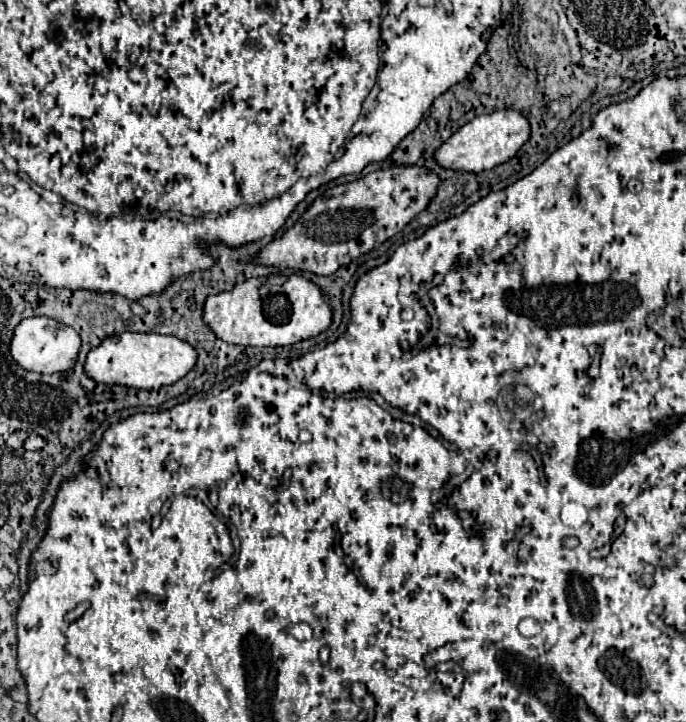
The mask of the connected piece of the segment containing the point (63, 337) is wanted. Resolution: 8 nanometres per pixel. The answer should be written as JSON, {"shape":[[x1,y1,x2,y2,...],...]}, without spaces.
{"shape":[[49,317,23,319,17,325,15,335,11,339,11,355,15,357,15,361,23,369,37,371,37,373,65,373,73,369,79,349,81,349,81,335,73,327,63,325]]}

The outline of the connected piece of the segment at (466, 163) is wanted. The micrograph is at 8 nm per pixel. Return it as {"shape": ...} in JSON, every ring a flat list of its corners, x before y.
{"shape":[[499,109,487,115,479,115,467,125,463,125,457,133,453,133,447,139,447,145,441,145,435,159,439,165,449,169,461,169,461,171,485,171,493,169,517,155,517,151,523,147,523,143,531,137,531,125,527,117,517,109]]}

